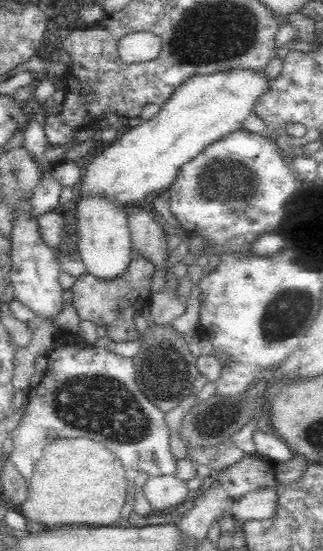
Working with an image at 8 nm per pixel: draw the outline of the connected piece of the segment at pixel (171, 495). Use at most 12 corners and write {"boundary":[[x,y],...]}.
{"boundary":[[174,475],[148,476],[151,509],[177,508],[193,495]]}

